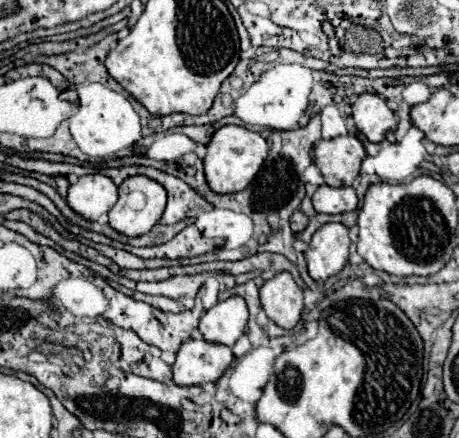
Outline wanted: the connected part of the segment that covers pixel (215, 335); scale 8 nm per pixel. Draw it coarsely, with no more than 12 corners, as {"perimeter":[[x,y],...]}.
{"perimeter":[[234,295],[204,311],[206,341],[232,347],[246,331],[246,301]]}

